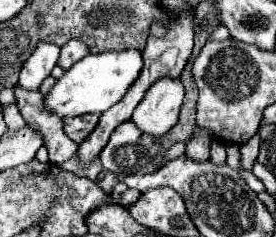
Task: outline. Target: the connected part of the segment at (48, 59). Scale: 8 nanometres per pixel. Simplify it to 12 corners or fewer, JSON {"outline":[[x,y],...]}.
{"outline":[[41,42],[19,74],[19,86],[39,90],[57,66],[59,46]]}

